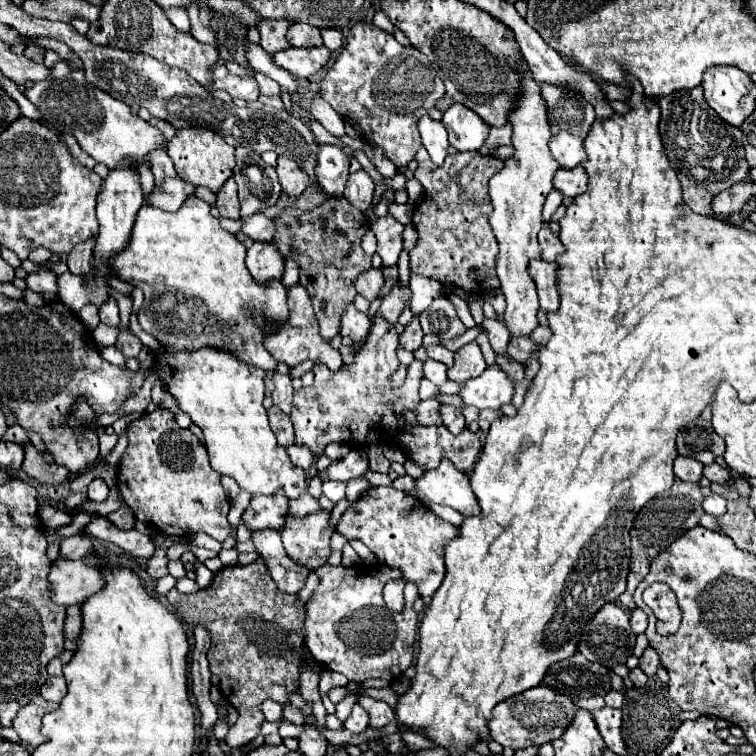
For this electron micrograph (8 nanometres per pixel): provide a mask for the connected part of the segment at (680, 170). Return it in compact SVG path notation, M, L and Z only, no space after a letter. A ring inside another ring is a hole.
M702 86L660 96L658 104L662 108L662 142L670 166L676 170L678 180L682 182L684 202L696 214L708 216L712 212L712 196L734 186L738 180L748 180L748 164L742 152L742 132L714 114L714 110L704 100Z

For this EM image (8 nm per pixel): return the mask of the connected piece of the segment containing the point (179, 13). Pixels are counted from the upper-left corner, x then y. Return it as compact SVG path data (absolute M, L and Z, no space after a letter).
M168 8L166 10L166 16L168 20L182 32L190 32L190 18L188 18L188 12L184 8Z

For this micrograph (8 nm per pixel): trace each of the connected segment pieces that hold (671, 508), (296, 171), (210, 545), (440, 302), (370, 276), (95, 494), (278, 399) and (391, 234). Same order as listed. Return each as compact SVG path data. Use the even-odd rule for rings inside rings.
M680 478L674 480L672 488L668 492L662 492L660 496L652 498L636 516L634 524L632 524L632 558L630 558L630 574L628 574L628 588L626 592L618 598L618 602L622 606L626 606L628 610L634 610L634 590L636 586L644 580L650 560L654 556L658 556L662 550L666 550L678 536L682 536L684 532L688 532L690 528L696 528L700 522L700 516L704 514L702 508L702 488L698 482L684 482Z
M280 156L278 158L278 166L276 166L276 172L278 172L278 182L282 186L282 190L288 194L288 196L294 196L298 198L304 188L308 186L308 176L298 168L298 164L290 158L284 158Z
M204 533L195 534L191 538L190 544L197 547L213 550L217 553L222 550L222 543L214 540L213 538Z
M444 296L434 298L434 302L420 314L420 326L424 334L434 334L440 340L452 340L466 332L466 326L456 316L452 302Z
M372 268L370 272L364 272L362 276L358 276L356 280L356 290L358 294L362 294L366 300L376 300L380 290L384 286L384 276L380 270Z
M94 478L88 486L88 500L92 502L104 502L108 496L108 486L102 478Z
M274 374L272 380L274 380L274 384L276 384L276 388L274 388L274 392L272 392L274 406L278 406L280 410L284 410L284 412L290 414L290 410L292 410L292 394L294 394L290 378L284 376L284 374Z
M384 216L384 218L378 218L376 224L372 224L372 230L376 232L376 238L378 238L376 252L380 254L382 264L394 266L404 248L404 240L402 240L404 224L400 224L394 216Z

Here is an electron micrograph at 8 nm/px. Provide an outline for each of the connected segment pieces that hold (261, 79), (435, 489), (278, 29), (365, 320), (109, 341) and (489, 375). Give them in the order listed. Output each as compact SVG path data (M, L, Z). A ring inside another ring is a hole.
M254 74L254 78L258 80L258 86L260 86L260 94L264 94L264 96L276 96L276 98L280 98L280 86L274 82L274 80L270 80L268 76L262 76L262 74Z
M442 460L438 468L426 470L414 482L416 492L430 502L450 506L464 516L476 516L480 512L478 500L468 484L468 476L458 472L450 460Z
M262 20L258 24L262 48L270 54L276 54L280 50L290 48L290 42L286 40L286 28L288 26L290 26L289 20Z
M348 304L344 314L342 314L342 330L340 336L348 336L352 338L352 342L360 342L366 340L368 332L370 332L370 318L366 314L362 314L360 310L356 310L354 304Z
M98 324L98 328L92 332L92 336L94 336L94 340L96 340L96 344L98 344L100 348L106 348L106 346L116 344L118 334L120 334L118 328L110 328L110 326L106 326L106 324Z
M492 364L482 372L482 376L468 380L460 390L460 396L464 404L472 404L480 410L500 408L512 402L514 382L498 364Z

